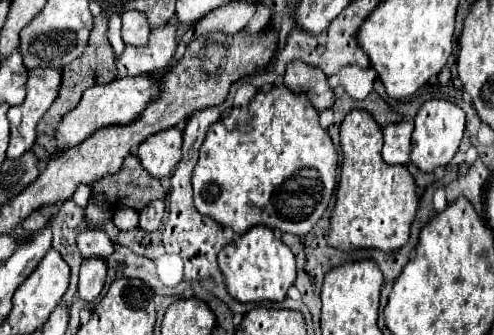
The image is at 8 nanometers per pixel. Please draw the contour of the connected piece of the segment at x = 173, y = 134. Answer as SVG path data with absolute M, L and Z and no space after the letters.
M175 126L165 132L157 132L141 142L137 156L143 162L143 168L155 178L169 176L181 160L183 132Z

